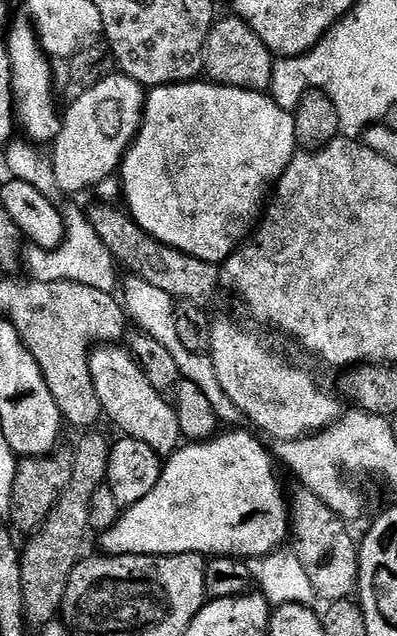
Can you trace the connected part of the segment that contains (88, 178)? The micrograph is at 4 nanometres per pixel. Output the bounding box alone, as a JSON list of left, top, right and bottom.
[49,74,144,194]

